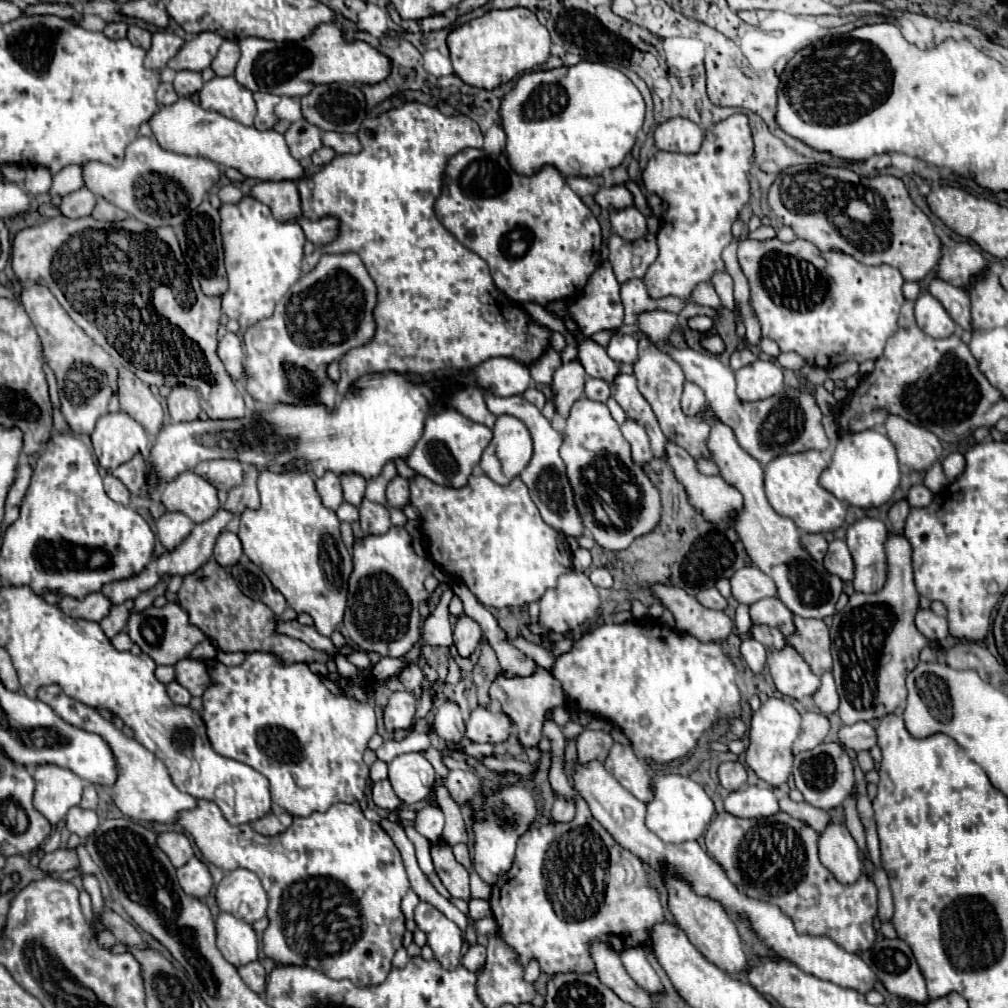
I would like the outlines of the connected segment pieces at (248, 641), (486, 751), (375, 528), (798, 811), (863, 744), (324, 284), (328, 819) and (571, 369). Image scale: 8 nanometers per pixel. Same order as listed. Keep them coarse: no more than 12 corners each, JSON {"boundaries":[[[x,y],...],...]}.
{"boundaries":[[[214,561],[178,591],[190,623],[222,651],[326,663],[276,633],[276,615]],[[468,743],[460,753],[470,757],[492,755],[492,745]],[[362,499],[360,527],[366,535],[390,529],[386,507]],[[782,795],[780,809],[790,817],[802,819],[806,825],[824,831],[830,821],[824,809],[796,803]],[[868,721],[844,725],[838,737],[856,753],[872,749],[878,741]],[[356,253],[322,255],[244,333],[246,391],[336,407],[376,333]],[[336,803],[276,837],[178,813],[204,859],[254,871],[264,951],[358,987],[402,947],[398,847]],[[578,361],[554,371],[550,389],[558,415],[566,417],[584,395],[586,373]]]}

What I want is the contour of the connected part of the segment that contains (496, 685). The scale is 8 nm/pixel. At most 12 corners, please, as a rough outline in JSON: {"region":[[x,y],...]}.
{"region":[[542,667],[530,677],[500,675],[490,699],[518,729],[524,749],[538,747],[544,713],[566,703]]}

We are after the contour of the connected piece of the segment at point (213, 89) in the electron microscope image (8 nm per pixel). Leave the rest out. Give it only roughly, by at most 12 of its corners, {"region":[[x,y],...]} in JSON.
{"region":[[214,77],[200,105],[252,125],[252,91],[234,77]]}

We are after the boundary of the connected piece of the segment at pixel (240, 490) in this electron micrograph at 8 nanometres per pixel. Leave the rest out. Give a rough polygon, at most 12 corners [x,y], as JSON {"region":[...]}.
{"region":[[244,465],[244,481],[228,493],[224,507],[240,515],[260,505],[256,465]]}

